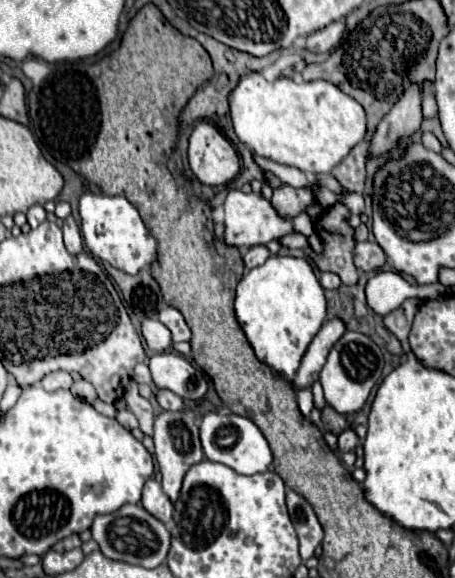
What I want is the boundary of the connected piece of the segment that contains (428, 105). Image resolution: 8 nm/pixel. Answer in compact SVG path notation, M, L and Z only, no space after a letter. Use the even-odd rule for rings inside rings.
M423 82L423 114L427 118L431 116L437 116L437 104L435 104L435 98L433 98L433 86L431 82Z

